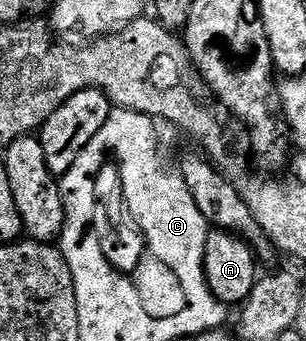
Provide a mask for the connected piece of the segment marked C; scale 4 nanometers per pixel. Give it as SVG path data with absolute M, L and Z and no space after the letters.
M115 107L104 125L108 130L100 129L96 137L108 138L108 142L112 142L112 150L120 154L124 166L124 190L132 202L134 220L142 224L146 237L152 246L156 246L156 254L160 254L160 258L164 258L184 278L188 294L192 294L192 298L196 298L196 294L204 294L204 290L209 290L204 256L210 227L202 212L198 212L186 182L175 169L166 168L160 157L157 123L146 114Z

